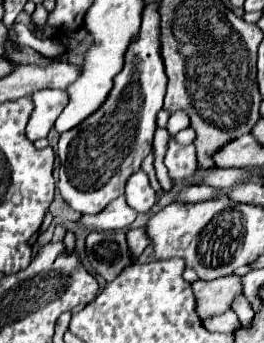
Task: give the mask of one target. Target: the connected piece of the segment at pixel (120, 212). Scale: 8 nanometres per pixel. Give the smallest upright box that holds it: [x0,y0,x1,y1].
[80,195,136,231]

